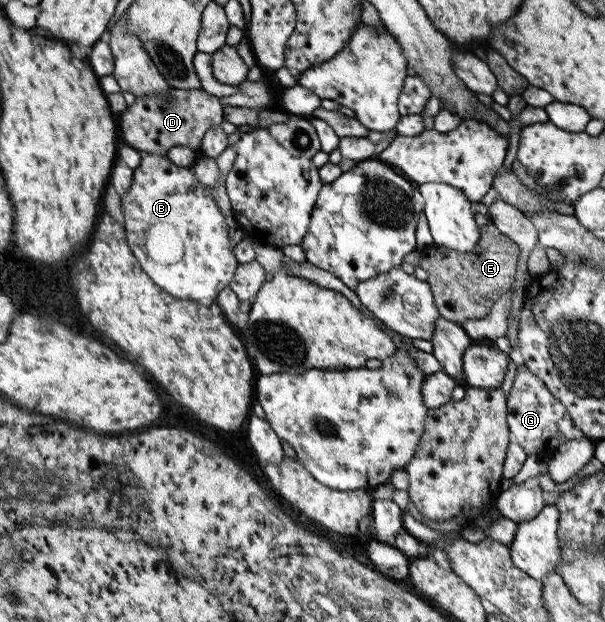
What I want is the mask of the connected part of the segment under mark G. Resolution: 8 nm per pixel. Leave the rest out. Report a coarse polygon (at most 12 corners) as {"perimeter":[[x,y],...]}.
{"perimeter":[[525,365],[507,397],[508,428],[548,463],[585,433]]}

